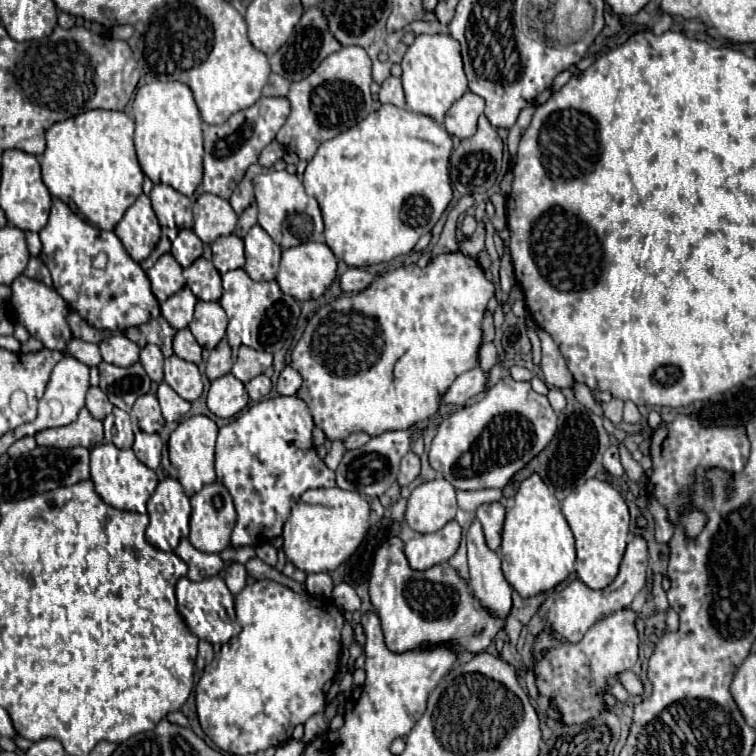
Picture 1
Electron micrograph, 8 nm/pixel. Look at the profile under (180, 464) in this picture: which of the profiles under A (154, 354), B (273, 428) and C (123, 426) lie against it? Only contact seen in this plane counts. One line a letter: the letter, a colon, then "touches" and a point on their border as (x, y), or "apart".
A: apart
B: touches (214, 455)
C: apart

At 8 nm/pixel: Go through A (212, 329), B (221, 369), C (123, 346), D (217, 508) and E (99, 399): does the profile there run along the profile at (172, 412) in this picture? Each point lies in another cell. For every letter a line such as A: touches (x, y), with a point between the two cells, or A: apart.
A: apart
B: apart
C: apart
D: apart
E: apart

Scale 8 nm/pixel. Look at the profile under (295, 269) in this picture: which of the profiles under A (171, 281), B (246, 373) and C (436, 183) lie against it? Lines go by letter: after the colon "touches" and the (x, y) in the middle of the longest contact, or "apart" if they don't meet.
A: apart
B: apart
C: touches (330, 249)

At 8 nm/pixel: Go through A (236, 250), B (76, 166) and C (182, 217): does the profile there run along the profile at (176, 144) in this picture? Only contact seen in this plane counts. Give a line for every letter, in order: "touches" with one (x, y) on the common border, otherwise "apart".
A: apart
B: touches (134, 145)
C: touches (175, 189)

